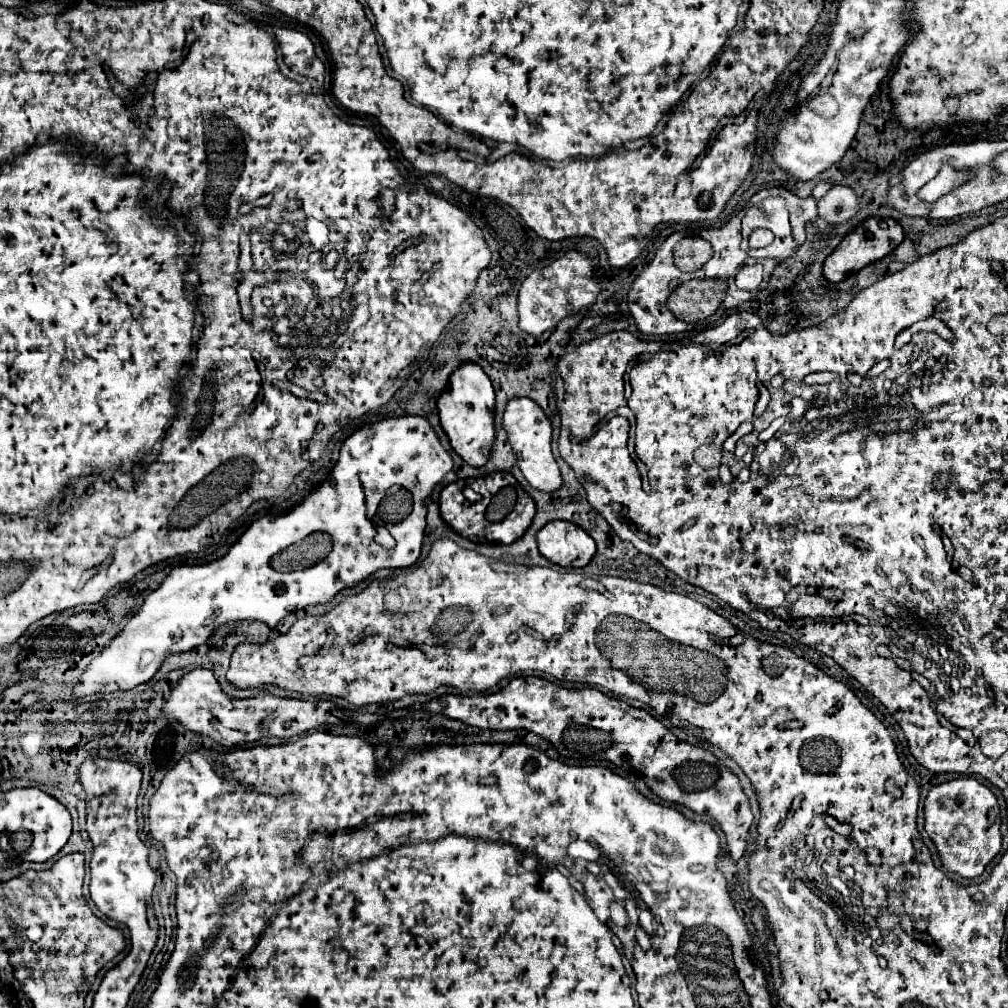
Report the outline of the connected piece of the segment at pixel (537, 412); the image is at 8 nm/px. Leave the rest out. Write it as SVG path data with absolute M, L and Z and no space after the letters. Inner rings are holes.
M513 398L503 414L503 428L509 436L509 444L517 456L517 466L523 472L525 480L531 488L553 492L559 490L563 478L559 474L559 466L551 454L551 422L545 412L529 398Z

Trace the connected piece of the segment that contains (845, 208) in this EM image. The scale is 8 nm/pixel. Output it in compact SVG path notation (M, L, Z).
M833 186L819 202L819 216L829 224L841 224L851 220L859 212L857 196L847 186Z

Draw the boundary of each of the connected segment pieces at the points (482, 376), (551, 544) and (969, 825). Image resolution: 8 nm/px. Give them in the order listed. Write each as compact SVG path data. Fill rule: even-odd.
M461 364L455 374L449 378L449 388L439 396L437 402L439 418L445 434L449 436L451 448L473 468L481 468L487 464L491 446L495 440L495 392L489 382L489 376L477 364Z
M565 520L547 522L537 532L537 548L543 558L563 568L583 568L595 554L593 538Z
M975 778L937 784L925 798L925 832L933 840L943 866L963 878L977 878L1001 850L1001 816L995 794Z

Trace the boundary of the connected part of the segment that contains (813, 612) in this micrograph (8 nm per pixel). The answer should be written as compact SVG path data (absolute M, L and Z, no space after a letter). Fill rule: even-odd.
M801 596L793 606L791 606L791 616L793 621L797 618L817 618L817 616L823 616L823 618L829 618L829 606L827 606L827 600L823 600L821 596ZM827 610L827 616L823 616Z

